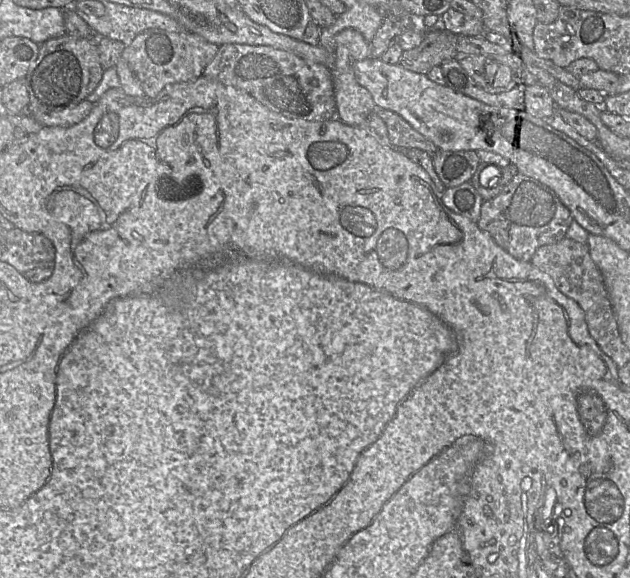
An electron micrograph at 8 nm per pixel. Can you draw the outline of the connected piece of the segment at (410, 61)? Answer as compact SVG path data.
M429 29L417 47L403 51L398 64L409 71L427 74L431 68L457 57L458 37L445 29Z

